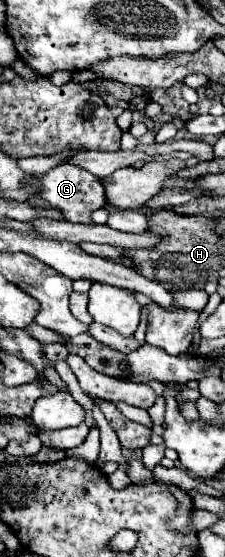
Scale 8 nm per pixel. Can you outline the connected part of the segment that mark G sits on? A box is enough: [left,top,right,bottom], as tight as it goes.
[29,164,105,224]

